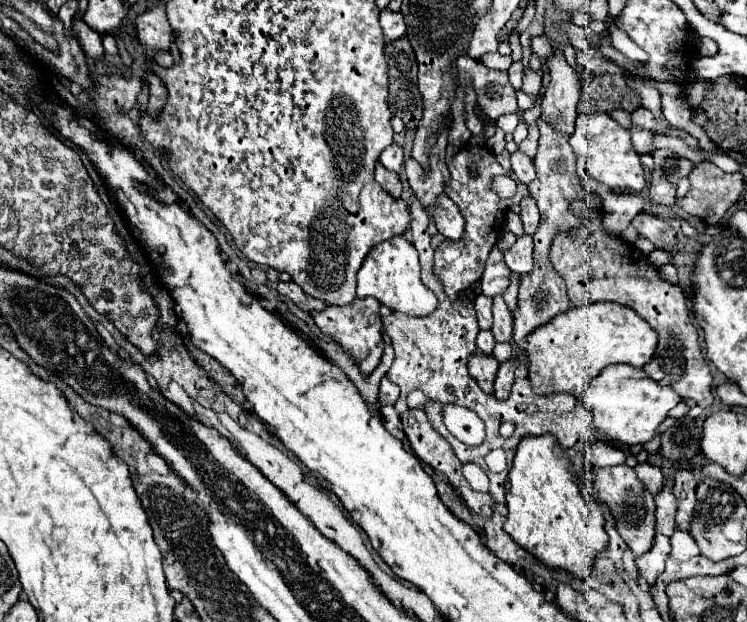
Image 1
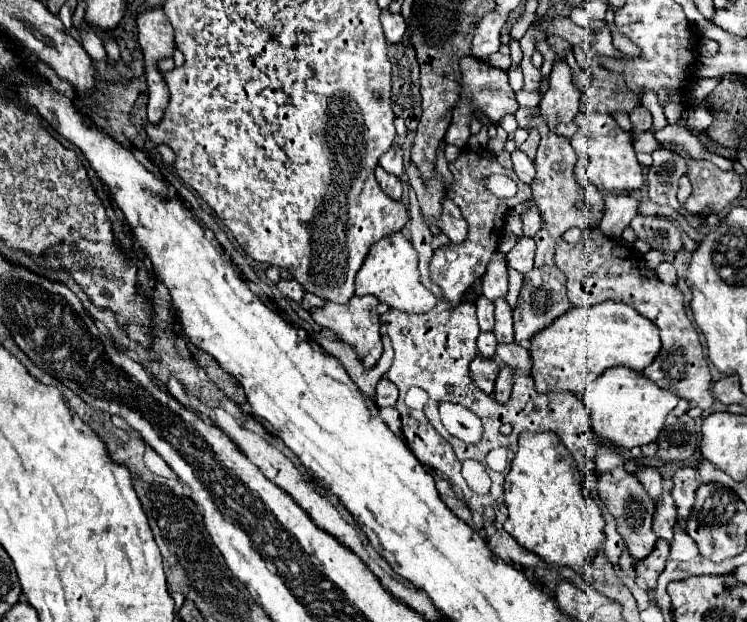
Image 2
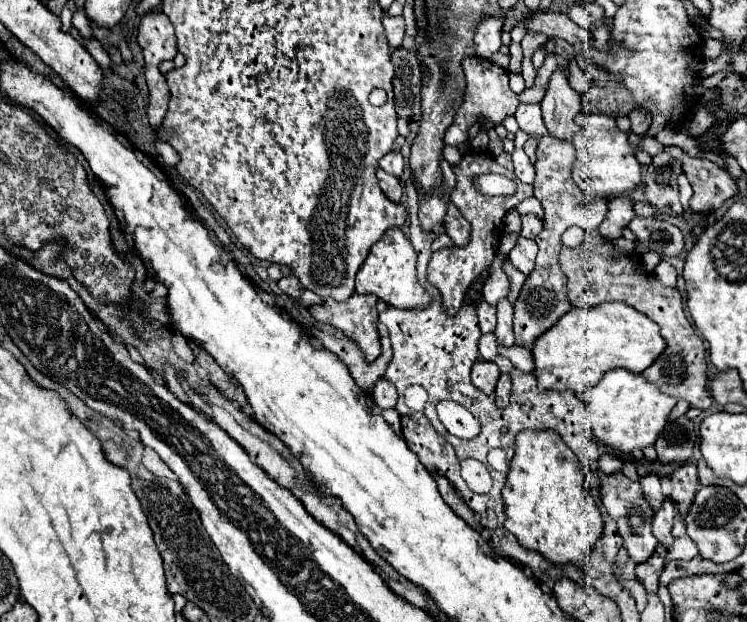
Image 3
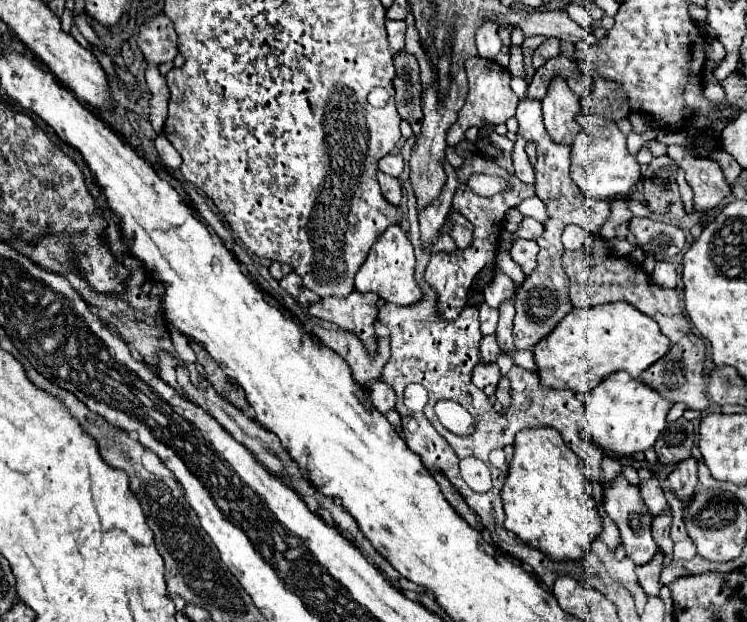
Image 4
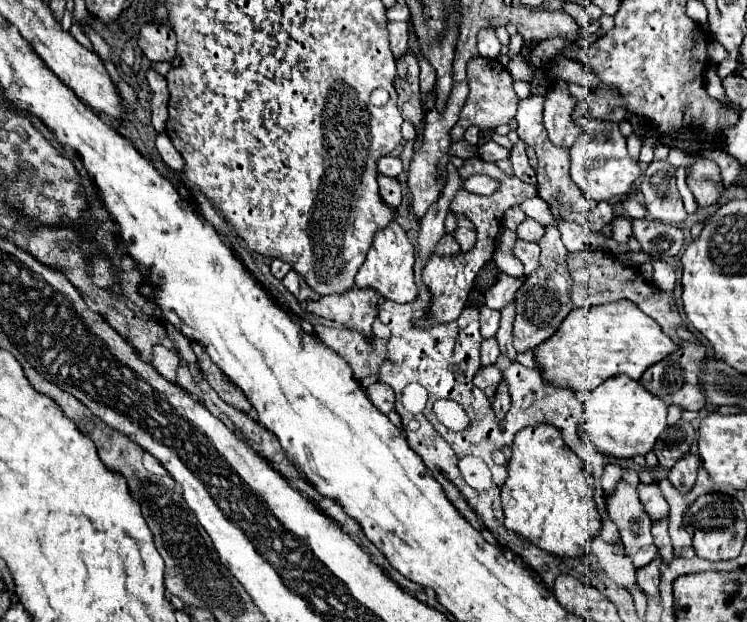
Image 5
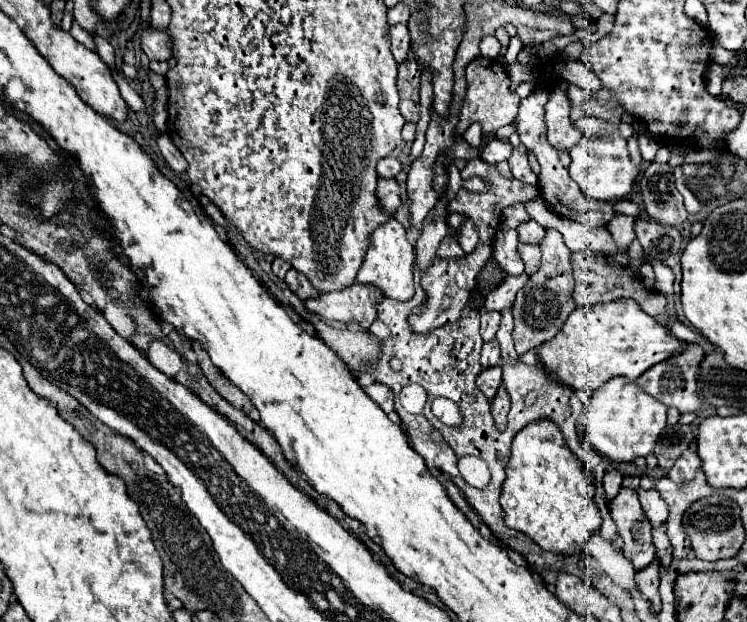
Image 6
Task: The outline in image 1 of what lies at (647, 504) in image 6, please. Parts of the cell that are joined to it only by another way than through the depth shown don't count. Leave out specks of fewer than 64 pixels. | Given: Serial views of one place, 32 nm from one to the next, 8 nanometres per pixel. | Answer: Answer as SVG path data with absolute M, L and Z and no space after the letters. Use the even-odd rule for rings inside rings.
M644 462L644 464L638 464L634 470L636 470L636 474L640 476L640 480L646 484L646 488L648 488L652 494L660 492L662 482L664 482L664 476L662 476L662 472L660 472L658 466Z

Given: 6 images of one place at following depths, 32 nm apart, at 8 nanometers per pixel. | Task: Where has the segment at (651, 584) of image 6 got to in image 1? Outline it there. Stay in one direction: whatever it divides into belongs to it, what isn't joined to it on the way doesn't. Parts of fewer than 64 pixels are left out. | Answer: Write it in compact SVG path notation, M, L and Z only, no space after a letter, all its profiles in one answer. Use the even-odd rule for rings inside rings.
M656 534L652 548L636 558L636 566L640 570L640 576L648 582L654 584L654 580L658 578L660 572L664 572L664 562L670 554L670 538Z

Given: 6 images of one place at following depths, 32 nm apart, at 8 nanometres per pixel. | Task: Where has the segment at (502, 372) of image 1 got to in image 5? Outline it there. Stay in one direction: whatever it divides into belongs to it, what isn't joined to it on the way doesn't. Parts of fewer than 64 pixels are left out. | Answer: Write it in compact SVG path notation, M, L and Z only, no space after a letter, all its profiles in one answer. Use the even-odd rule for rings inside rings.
M502 380L502 382L498 384L498 390L496 390L496 394L494 394L492 408L494 408L494 412L496 412L498 418L504 418L506 412L510 410L510 394L508 394L508 384L506 384L506 380Z

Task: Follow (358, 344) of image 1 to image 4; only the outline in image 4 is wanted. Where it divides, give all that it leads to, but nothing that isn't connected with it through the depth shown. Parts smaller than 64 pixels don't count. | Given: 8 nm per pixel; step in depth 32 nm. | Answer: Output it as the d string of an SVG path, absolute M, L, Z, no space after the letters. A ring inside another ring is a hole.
M354 290L344 300L324 298L318 304L310 304L308 312L320 320L334 322L346 332L352 332L354 336L360 338L368 354L376 356L378 352L378 338L374 332L374 322L378 318L376 302L378 302L378 296L374 296L372 292L362 294Z

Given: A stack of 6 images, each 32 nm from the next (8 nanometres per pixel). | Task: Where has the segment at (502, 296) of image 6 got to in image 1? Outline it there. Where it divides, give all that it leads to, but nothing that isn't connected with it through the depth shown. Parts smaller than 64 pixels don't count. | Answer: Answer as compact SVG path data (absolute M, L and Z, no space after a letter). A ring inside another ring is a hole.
M494 246L490 250L490 256L486 260L486 268L482 272L480 282L482 282L482 292L490 298L496 294L502 294L504 288L510 284L510 270L504 264L504 258L502 258L502 252L498 250L498 246Z

